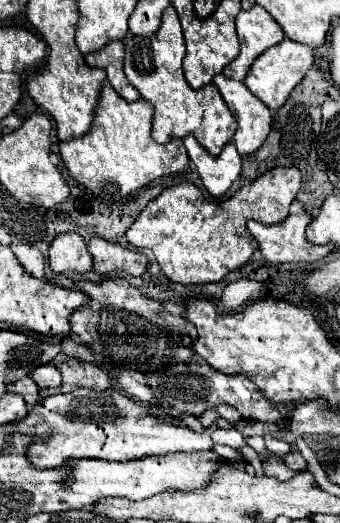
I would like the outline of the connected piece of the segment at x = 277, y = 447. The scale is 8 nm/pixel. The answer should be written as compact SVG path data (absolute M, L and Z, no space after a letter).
M266 434L264 440L266 440L266 448L268 448L268 452L272 452L272 454L286 454L286 452L290 450L290 444L286 444L286 442L274 438L272 434Z

